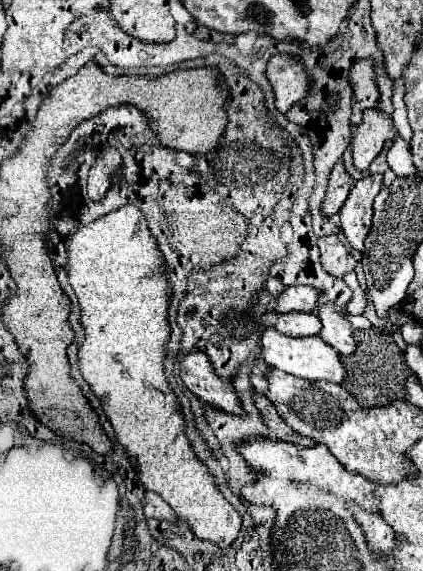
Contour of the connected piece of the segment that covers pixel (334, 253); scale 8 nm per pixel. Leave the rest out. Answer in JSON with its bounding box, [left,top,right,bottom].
[319,236,357,278]

